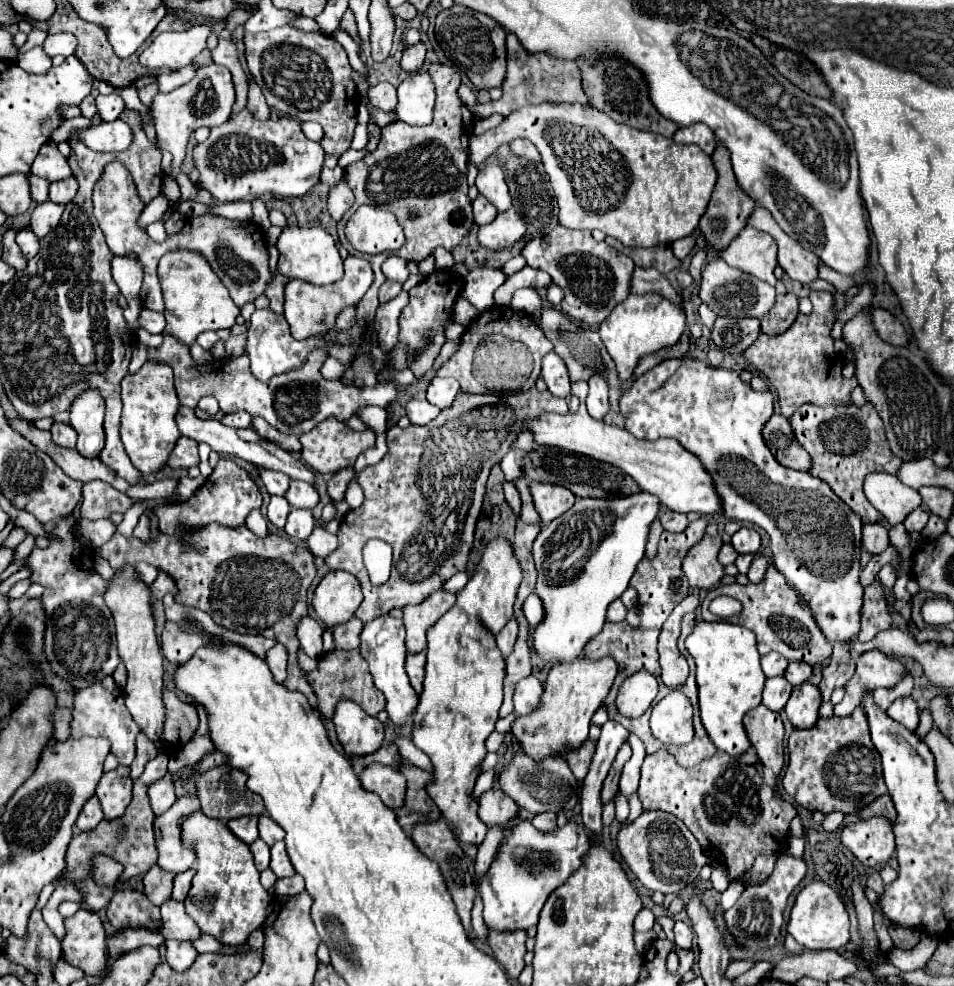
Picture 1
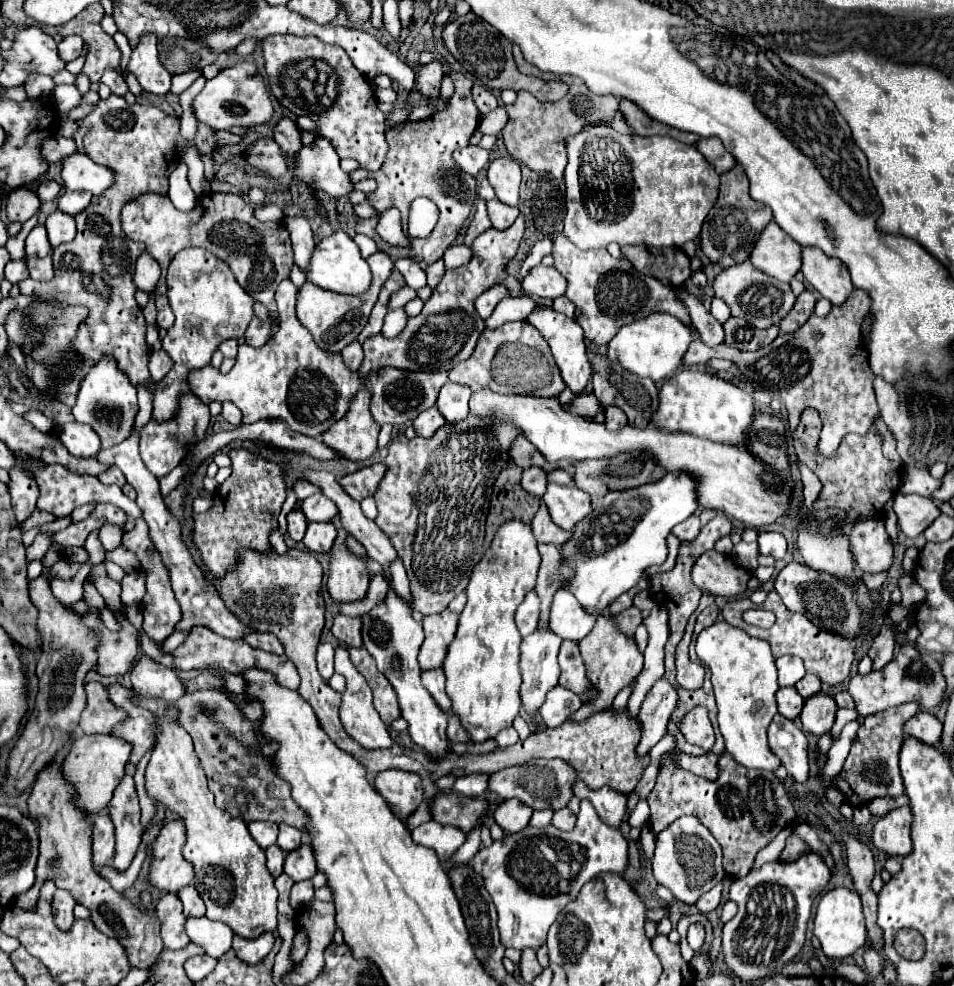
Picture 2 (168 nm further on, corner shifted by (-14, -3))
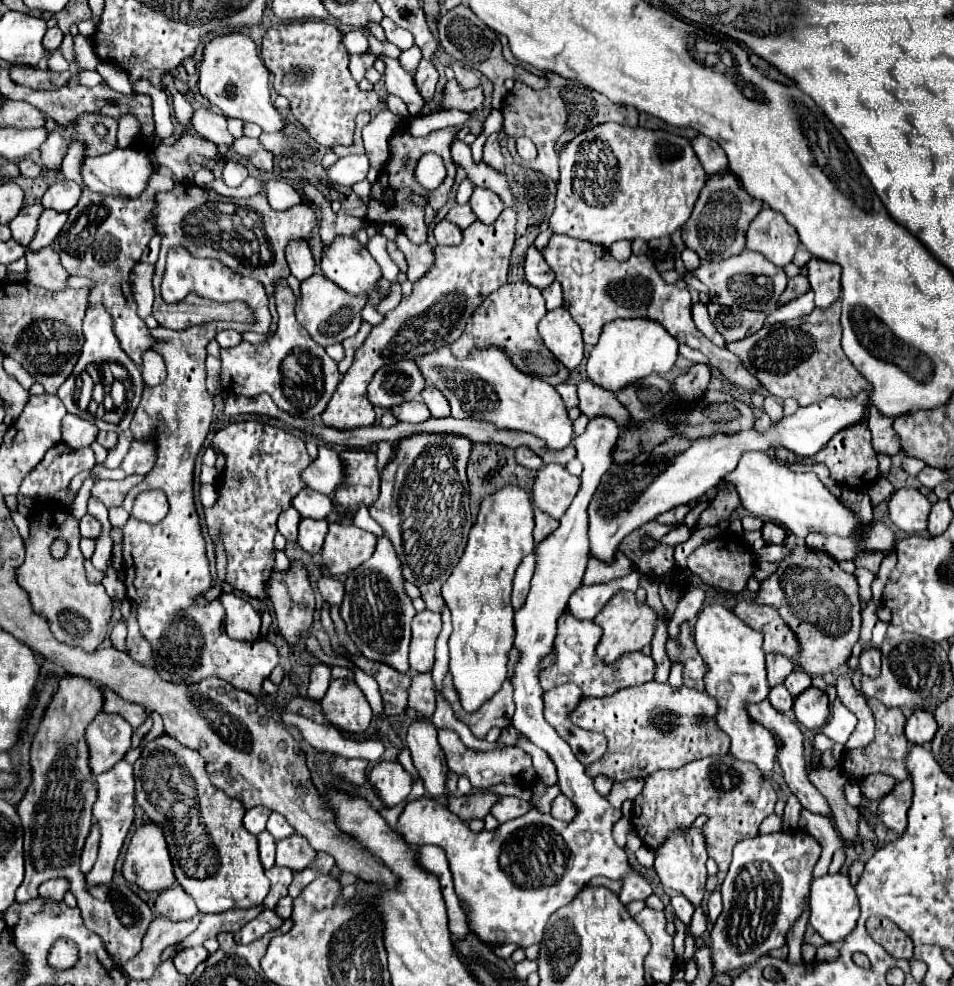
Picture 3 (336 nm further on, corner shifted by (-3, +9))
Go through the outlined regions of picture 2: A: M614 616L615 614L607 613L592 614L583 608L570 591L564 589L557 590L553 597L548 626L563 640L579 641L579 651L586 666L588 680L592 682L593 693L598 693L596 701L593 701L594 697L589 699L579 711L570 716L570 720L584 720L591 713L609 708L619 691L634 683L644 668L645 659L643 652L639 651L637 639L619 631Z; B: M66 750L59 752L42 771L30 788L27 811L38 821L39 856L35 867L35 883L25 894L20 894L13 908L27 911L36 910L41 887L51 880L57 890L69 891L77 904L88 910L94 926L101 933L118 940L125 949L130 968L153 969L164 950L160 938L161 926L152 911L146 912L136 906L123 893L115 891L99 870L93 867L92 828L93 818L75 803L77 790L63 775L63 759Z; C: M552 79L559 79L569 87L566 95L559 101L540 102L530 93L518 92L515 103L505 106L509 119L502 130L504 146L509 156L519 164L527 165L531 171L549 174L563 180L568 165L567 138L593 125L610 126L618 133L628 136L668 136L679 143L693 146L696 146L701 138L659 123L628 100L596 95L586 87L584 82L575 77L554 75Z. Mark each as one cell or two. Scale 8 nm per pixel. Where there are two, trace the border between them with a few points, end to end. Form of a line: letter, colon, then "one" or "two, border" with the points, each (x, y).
A: two, border (600, 615), (589, 633), (579, 642)
B: one
C: two, border (621, 100), (619, 102), (621, 113), (635, 134)

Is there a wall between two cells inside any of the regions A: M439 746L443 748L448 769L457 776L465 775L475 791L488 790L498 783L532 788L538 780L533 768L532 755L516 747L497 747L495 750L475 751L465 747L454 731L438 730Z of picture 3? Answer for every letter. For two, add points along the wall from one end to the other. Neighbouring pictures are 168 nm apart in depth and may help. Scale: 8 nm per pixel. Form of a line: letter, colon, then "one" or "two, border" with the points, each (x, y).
A: one

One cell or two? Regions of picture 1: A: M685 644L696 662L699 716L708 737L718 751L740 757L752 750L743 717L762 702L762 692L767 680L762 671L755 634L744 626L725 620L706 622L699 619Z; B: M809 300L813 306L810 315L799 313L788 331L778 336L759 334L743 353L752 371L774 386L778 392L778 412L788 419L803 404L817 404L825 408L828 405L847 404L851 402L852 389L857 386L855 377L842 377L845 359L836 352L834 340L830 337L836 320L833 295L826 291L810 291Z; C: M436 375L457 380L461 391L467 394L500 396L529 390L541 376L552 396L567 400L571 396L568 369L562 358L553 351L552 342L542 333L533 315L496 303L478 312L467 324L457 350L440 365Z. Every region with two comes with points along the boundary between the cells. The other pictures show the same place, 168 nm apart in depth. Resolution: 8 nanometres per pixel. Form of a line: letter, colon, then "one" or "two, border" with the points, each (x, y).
A: one
B: one
C: two, border (552, 351), (550, 350), (540, 361), (541, 375)

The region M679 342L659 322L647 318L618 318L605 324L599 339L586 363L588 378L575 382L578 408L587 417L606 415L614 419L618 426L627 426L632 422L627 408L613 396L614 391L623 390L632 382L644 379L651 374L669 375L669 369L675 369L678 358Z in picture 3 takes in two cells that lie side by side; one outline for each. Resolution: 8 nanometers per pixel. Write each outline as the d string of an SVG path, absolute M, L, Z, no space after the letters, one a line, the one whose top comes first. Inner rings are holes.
M618 318L605 324L601 330L599 339L595 346L592 346L591 352L586 363L586 373L588 379L596 386L607 391L623 390L624 387L630 386L632 382L644 379L651 374L669 375L669 369L675 369L676 359L678 358L679 342L674 338L659 322L647 318Z
M588 378L578 380L575 384L579 400L578 408L581 409L581 413L587 417L606 415L606 418L614 419L614 422L620 427L632 422L627 408L619 403L612 391L596 386Z

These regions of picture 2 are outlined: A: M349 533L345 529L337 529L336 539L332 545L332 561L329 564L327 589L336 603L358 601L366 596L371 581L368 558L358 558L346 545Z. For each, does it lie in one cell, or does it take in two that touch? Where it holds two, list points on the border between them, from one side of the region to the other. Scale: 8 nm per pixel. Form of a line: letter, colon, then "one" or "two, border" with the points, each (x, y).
A: one

